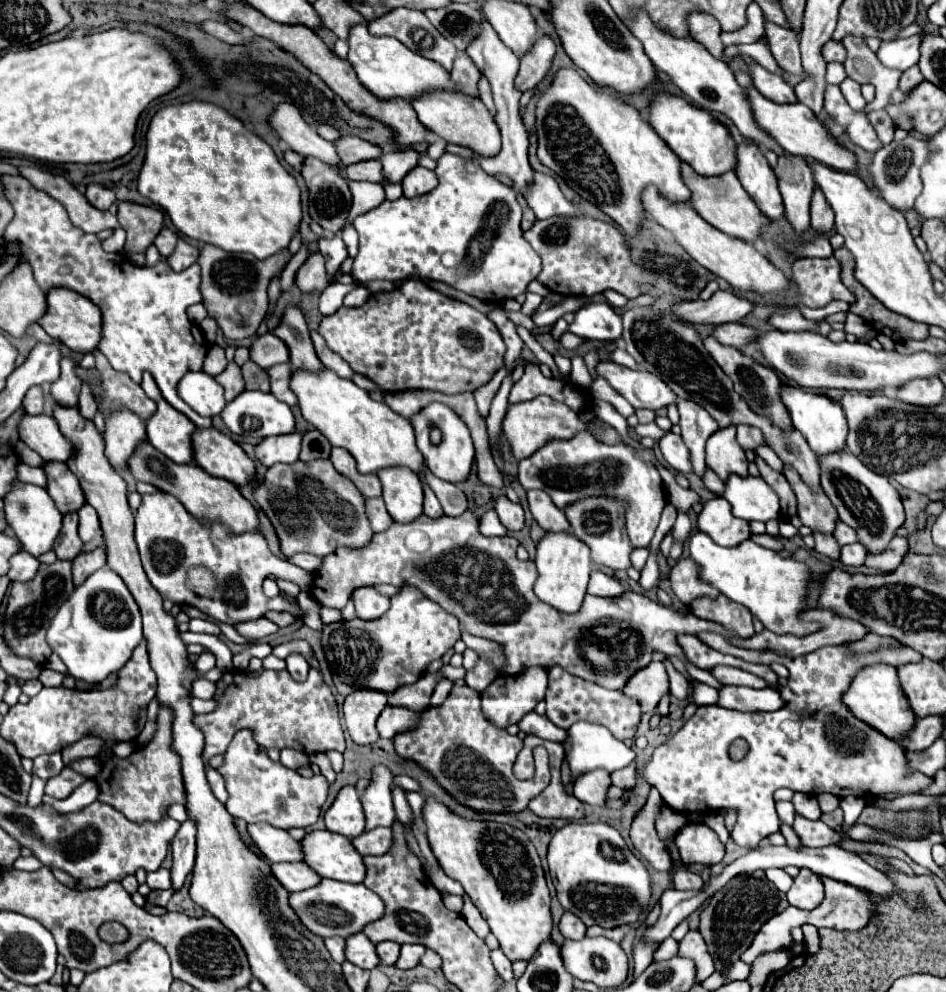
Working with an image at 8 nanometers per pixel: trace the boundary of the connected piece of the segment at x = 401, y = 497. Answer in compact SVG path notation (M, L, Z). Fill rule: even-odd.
M383 470L379 480L383 484L383 500L387 512L397 524L409 524L423 514L423 486L417 474L409 474L409 470Z

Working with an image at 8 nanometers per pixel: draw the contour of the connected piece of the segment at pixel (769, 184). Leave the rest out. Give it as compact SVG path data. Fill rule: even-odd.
M749 142L737 146L737 178L769 220L781 220L785 214L777 176L761 150Z

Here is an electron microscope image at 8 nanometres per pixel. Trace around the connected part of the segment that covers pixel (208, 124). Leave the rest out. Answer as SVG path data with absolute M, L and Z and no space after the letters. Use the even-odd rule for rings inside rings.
M193 100L193 102L183 102L183 104L171 104L171 106L165 106L165 108L157 110L157 114L151 118L147 134L145 134L145 142L147 142L147 148L145 148L145 160L143 160L139 178L137 178L137 190L139 190L141 196L145 196L151 202L159 204L169 214L173 226L179 232L183 232L189 238L203 240L207 244L223 248L227 252L249 252L249 254L255 254L255 258L259 258L259 260L261 258L269 258L275 252L279 252L279 250L289 246L289 240L291 240L291 236L295 234L295 230L299 228L299 222L301 222L301 192L299 192L299 186L297 186L295 178L281 166L281 162L277 160L277 156L271 150L271 146L265 140L261 140L257 134L247 130L237 118L233 118L223 108L219 108L215 104L209 104L209 102Z

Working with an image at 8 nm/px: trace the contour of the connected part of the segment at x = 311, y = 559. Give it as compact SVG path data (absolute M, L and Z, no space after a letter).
M295 554L289 558L289 562L295 562L295 566L301 566L309 572L315 572L323 564L323 558L315 556L315 554Z

